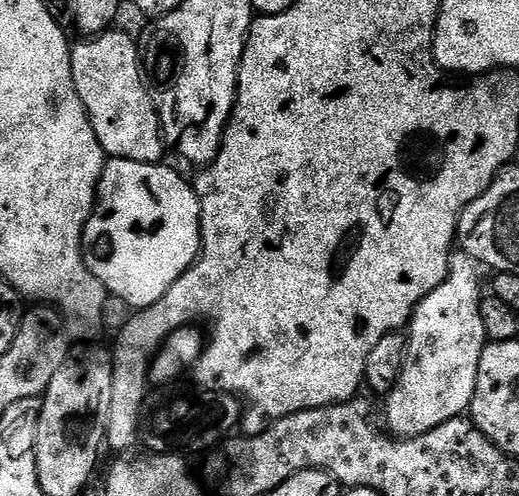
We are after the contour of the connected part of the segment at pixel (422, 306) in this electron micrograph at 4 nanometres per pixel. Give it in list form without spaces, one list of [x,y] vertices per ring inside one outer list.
[[[454,253],[451,258],[449,277],[443,284],[439,284],[439,288],[435,288],[435,292],[428,294],[417,306],[417,311],[413,313],[407,327],[405,363],[401,369],[397,387],[387,395],[387,402],[390,406],[390,428],[388,429],[394,435],[405,436],[410,433],[408,410],[426,409],[425,414],[429,417],[428,425],[435,427],[447,420],[464,415],[469,409],[469,402],[473,399],[475,392],[475,380],[479,376],[479,356],[487,344],[481,315],[483,291],[477,283],[476,269],[478,270],[478,267],[468,254]]]

